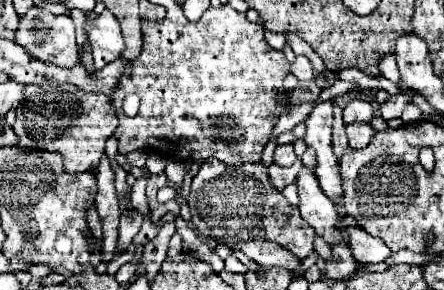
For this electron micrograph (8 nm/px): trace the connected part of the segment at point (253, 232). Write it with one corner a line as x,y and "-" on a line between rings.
208,160
200,166
198,174
192,178
192,188
190,188
190,212
192,212
192,222
196,226
196,232
202,238
228,238
228,240
270,240
280,244
282,248
290,250
298,260
308,258
314,252
314,228
308,226
298,210
294,210
282,192
274,190
268,176
266,176
266,166
262,164
244,164
236,168
228,168
226,164
220,164
218,160

